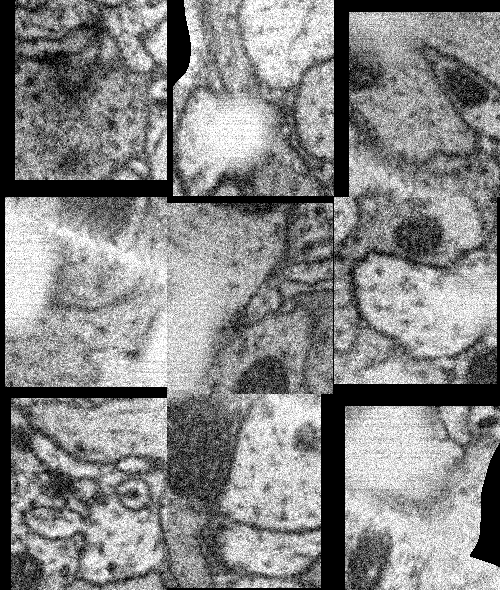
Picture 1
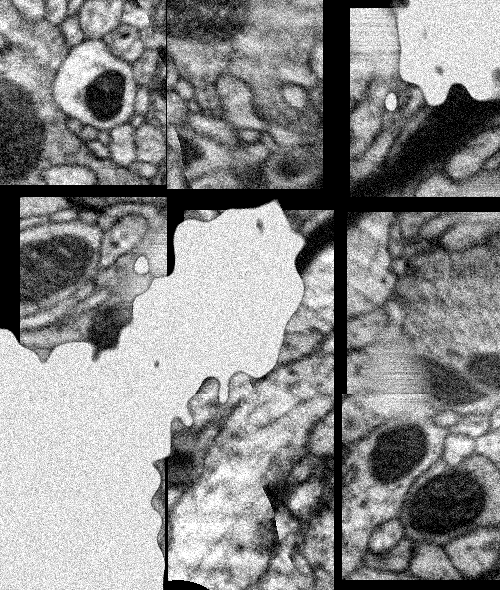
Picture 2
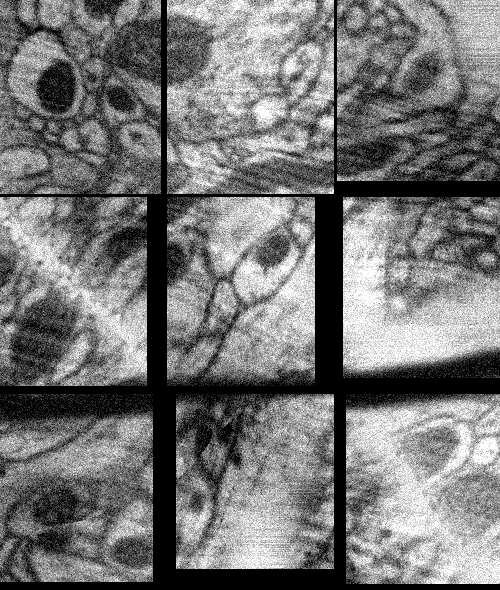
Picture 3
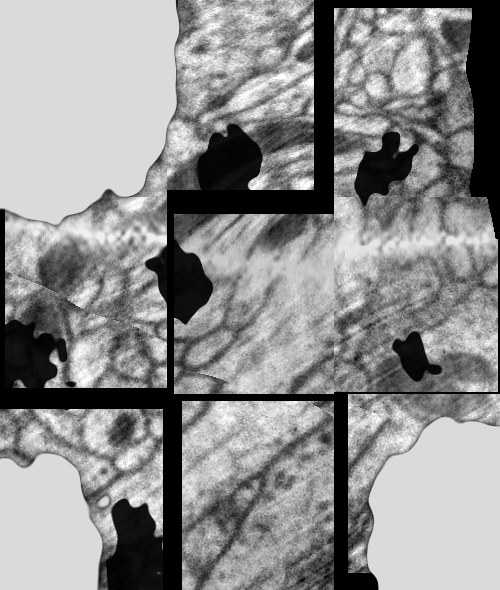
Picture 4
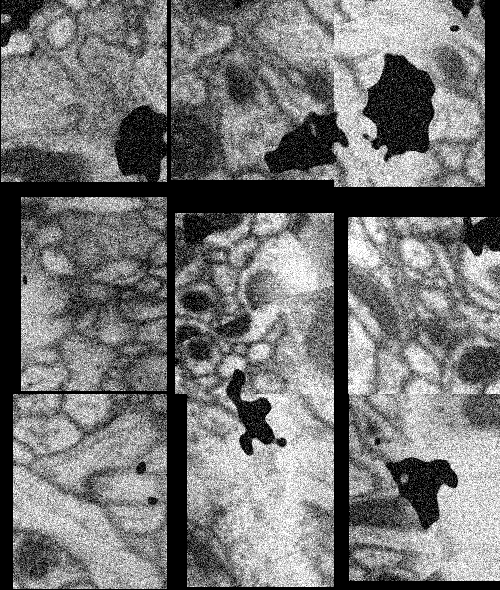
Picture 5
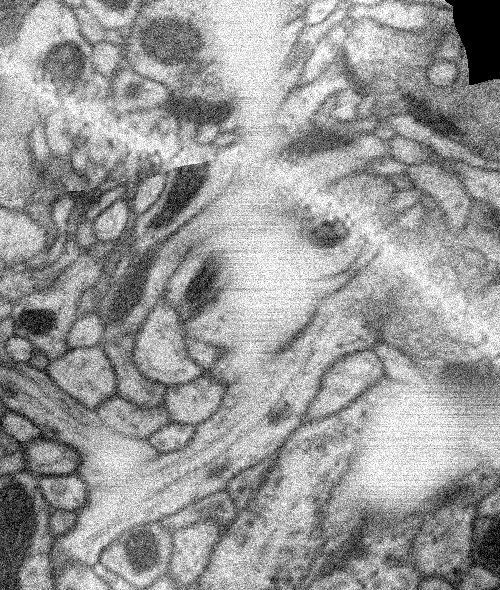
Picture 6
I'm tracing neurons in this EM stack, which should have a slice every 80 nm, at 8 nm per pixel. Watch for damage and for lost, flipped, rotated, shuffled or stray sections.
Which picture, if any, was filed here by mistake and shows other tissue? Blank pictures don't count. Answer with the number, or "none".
1

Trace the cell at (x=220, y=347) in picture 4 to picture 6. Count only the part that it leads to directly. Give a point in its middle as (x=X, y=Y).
(x=230, y=368)

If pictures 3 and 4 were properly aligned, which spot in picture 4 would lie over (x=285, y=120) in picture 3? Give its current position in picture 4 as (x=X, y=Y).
(x=282, y=93)

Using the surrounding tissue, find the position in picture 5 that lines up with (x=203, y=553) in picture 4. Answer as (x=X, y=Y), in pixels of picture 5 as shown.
(x=322, y=545)

